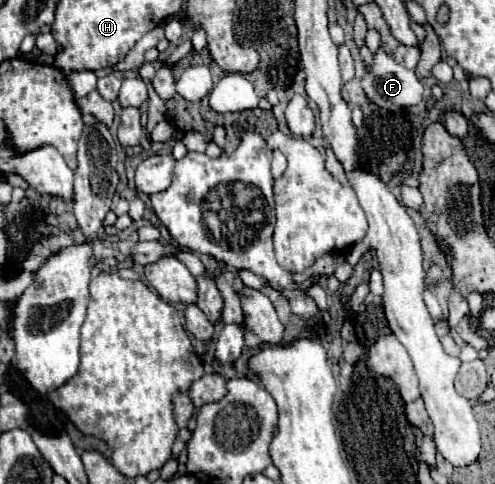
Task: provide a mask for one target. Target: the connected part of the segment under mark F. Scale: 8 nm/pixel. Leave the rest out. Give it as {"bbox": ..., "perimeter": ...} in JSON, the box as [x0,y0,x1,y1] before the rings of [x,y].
{"bbox":[363,50,423,112],"perimeter":[[[383,50],[373,56],[373,66],[363,78],[363,90],[377,108],[391,112],[417,106],[423,100],[423,86],[415,72],[397,64]]]}

